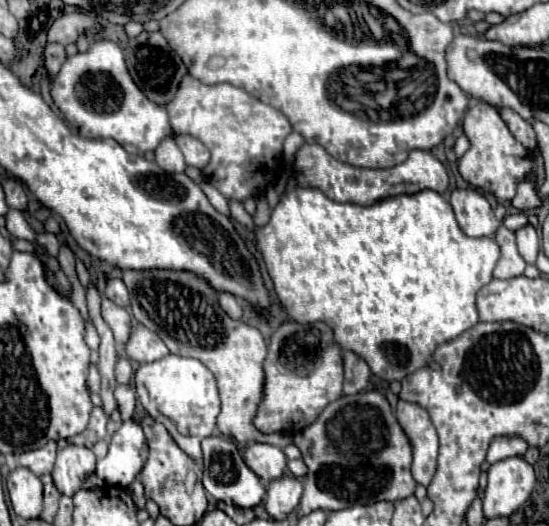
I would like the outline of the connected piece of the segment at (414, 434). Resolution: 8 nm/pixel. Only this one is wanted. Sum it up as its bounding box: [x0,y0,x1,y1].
[396,401,438,487]

